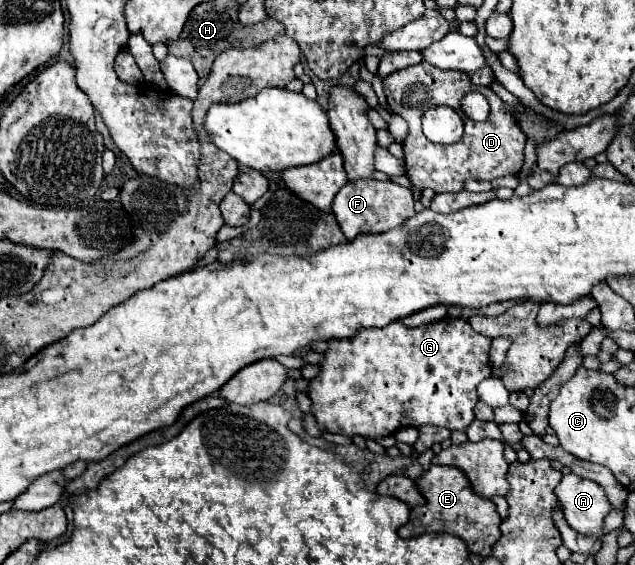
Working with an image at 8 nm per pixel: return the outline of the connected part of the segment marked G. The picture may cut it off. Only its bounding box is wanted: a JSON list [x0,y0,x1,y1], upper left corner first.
[309,317,491,439]

